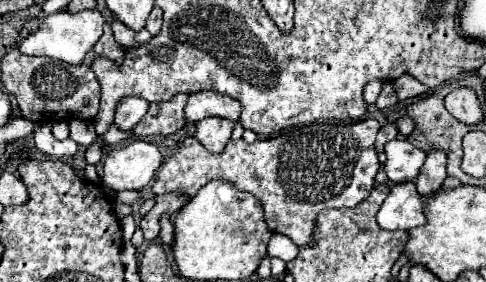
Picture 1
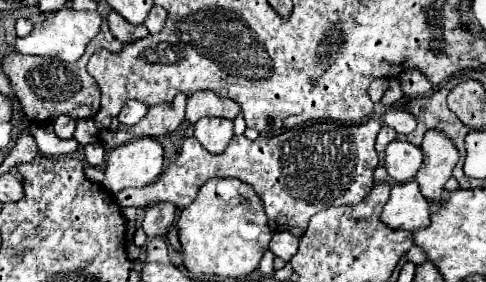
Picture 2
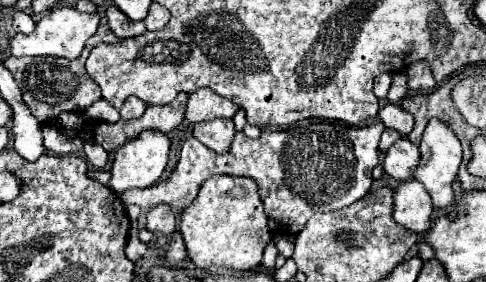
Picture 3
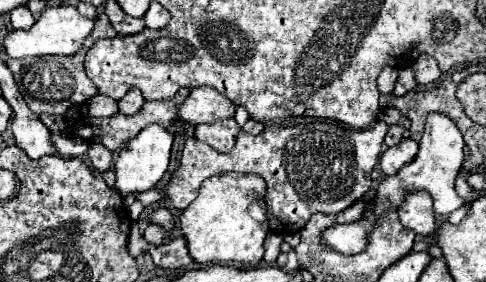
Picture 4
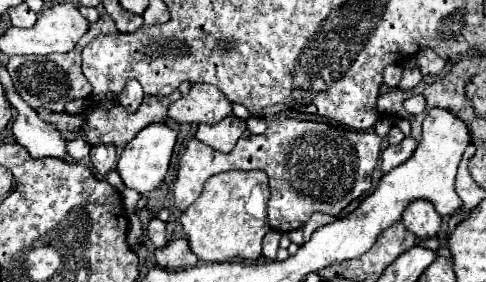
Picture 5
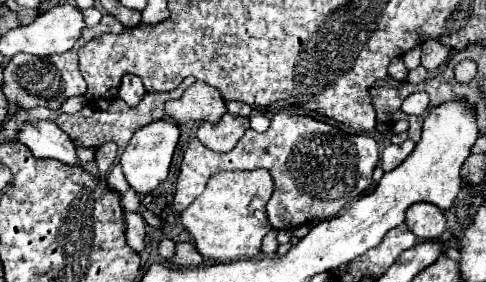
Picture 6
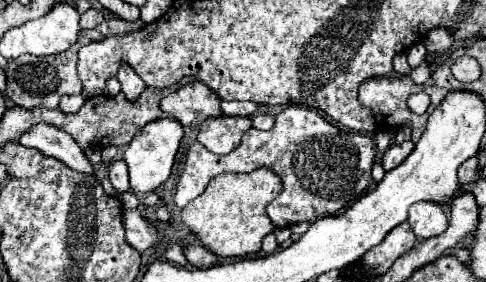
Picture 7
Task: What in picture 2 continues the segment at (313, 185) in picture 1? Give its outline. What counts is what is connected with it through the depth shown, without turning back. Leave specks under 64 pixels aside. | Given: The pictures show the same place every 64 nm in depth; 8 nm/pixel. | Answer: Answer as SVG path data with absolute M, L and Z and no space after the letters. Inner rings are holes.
M374 118L356 126L314 122L286 130L278 136L258 136L252 142L244 136L234 136L222 154L210 154L196 138L186 138L178 158L154 184L122 190L114 198L120 206L134 208L146 208L164 200L174 202L178 208L186 208L206 180L214 176L238 178L252 186L264 202L272 232L286 230L300 238L316 212L330 206L358 204L370 194L374 186L374 170L380 164L374 150L378 130L380 122Z

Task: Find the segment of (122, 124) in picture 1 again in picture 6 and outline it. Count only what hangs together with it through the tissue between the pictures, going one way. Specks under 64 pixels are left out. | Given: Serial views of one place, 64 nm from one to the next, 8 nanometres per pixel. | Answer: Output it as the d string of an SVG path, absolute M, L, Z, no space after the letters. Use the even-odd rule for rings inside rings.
M124 76L120 88L118 88L118 98L122 98L130 108L138 106L138 102L142 100L142 96L146 94L144 86L140 84L138 76Z

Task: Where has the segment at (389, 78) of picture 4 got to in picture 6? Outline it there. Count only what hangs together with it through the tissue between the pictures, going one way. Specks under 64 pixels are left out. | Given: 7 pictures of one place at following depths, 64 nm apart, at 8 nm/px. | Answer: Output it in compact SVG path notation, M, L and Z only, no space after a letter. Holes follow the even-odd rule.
M394 58L388 66L388 76L394 78L394 80L400 80L400 82L406 82L406 76L408 76L408 70L402 62L402 58Z

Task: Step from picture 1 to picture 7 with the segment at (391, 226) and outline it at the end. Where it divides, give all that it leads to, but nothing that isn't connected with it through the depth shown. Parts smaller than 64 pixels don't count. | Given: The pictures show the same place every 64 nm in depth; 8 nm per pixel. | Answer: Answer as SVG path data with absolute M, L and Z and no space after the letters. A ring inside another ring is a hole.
M420 202L420 204L414 204L410 208L408 224L412 226L414 234L420 240L426 240L432 236L440 236L448 228L448 218L446 218L440 204Z

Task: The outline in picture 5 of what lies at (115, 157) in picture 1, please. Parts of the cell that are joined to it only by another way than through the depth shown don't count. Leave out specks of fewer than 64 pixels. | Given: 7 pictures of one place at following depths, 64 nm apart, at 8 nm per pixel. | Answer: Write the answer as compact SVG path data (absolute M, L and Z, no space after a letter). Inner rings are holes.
M150 124L148 128L142 128L136 134L136 138L124 146L116 164L116 170L124 182L124 188L132 188L140 194L146 194L158 188L164 182L164 176L168 172L174 142L176 142L176 130L168 128L166 124Z

